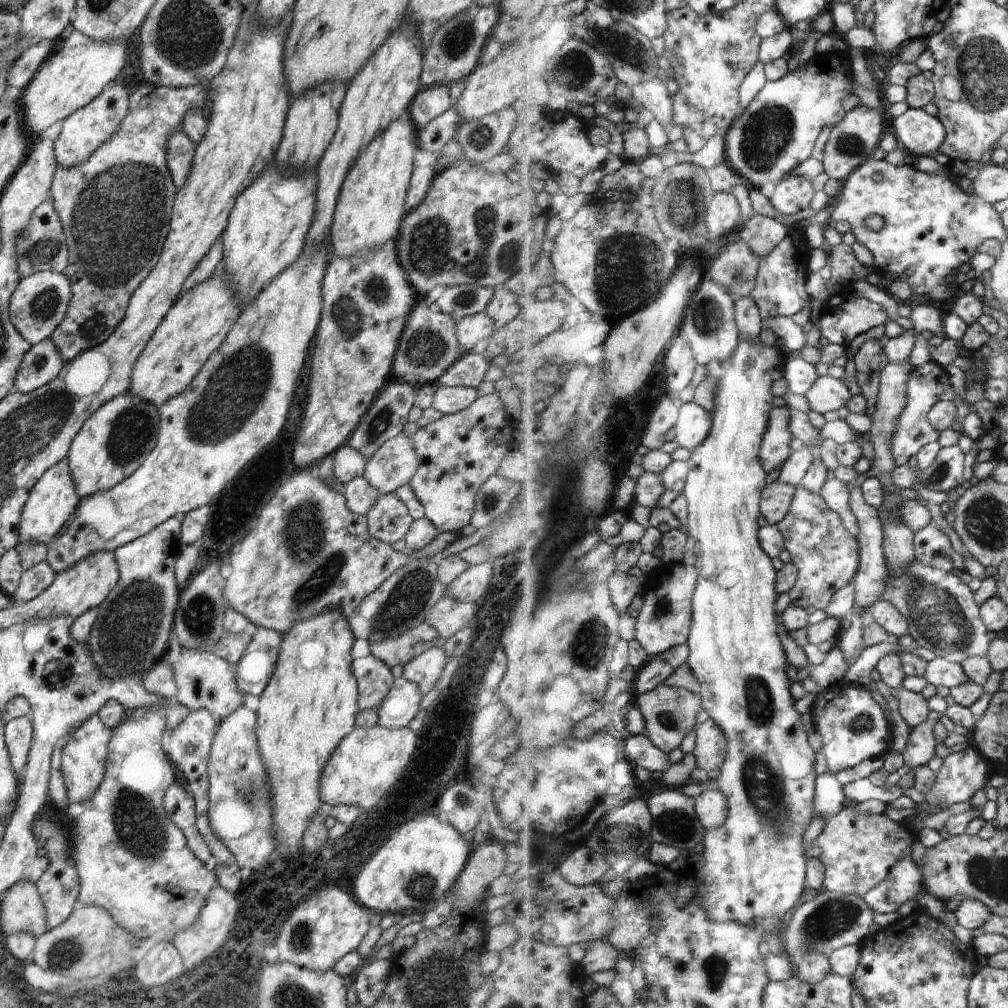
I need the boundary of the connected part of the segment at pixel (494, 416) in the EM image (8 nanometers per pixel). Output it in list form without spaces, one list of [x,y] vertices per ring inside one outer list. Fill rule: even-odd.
[[[494,394],[476,397],[468,408],[453,415],[443,415],[440,419],[420,427],[411,436],[416,456],[419,460],[416,472],[410,479],[409,485],[413,493],[425,508],[425,518],[435,527],[438,533],[461,534],[462,528],[471,519],[475,509],[475,496],[484,483],[497,473],[504,455],[516,446],[514,438],[514,419],[506,411],[504,402]]]

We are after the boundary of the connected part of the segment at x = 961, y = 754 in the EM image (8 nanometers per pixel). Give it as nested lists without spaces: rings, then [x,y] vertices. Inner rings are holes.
[[[972,744],[943,760],[943,766],[937,773],[936,786],[930,794],[934,809],[971,802],[980,790],[990,786],[988,760]]]

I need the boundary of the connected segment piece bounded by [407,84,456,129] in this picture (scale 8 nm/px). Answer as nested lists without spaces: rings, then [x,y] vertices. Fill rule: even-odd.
[[[434,85],[431,88],[421,88],[409,106],[407,116],[420,129],[437,116],[444,114],[456,102],[450,97],[449,85]]]

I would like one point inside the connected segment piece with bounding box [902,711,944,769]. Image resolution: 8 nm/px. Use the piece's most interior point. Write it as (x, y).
(921, 747)

